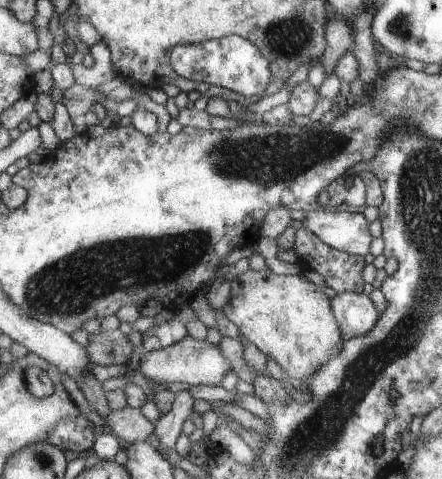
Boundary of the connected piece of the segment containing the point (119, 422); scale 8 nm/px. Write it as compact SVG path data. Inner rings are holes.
M126 406L112 410L105 419L104 427L120 440L122 444L130 442L147 442L155 434L155 422L147 420L140 409Z

